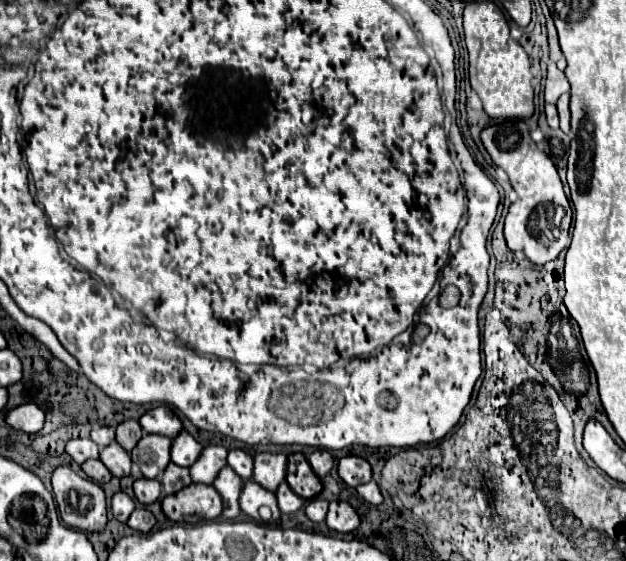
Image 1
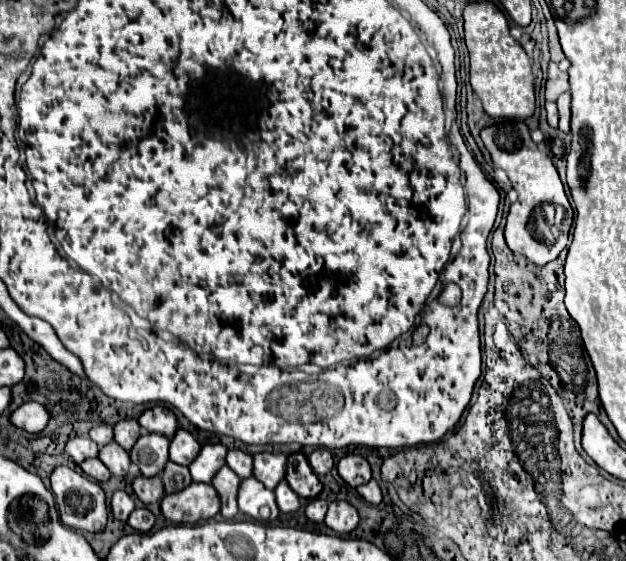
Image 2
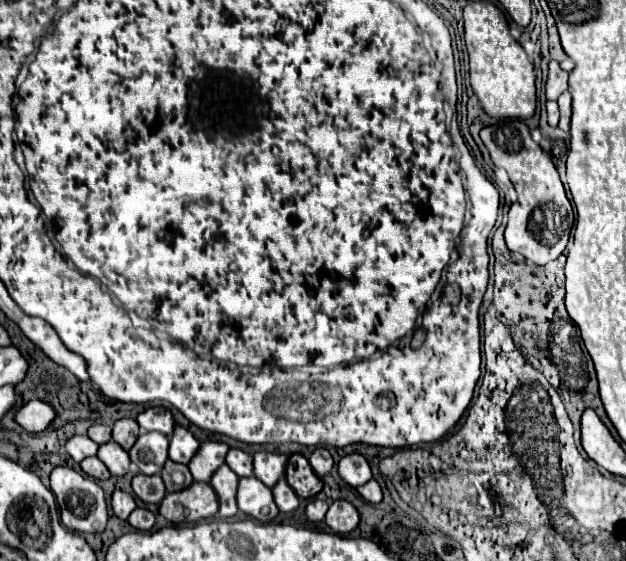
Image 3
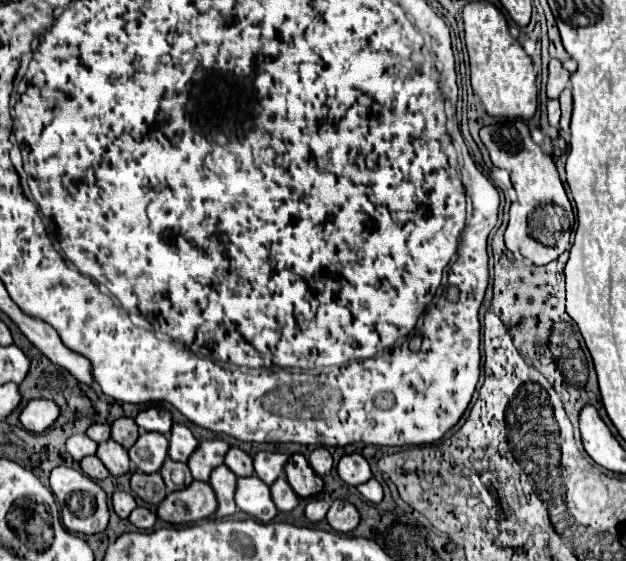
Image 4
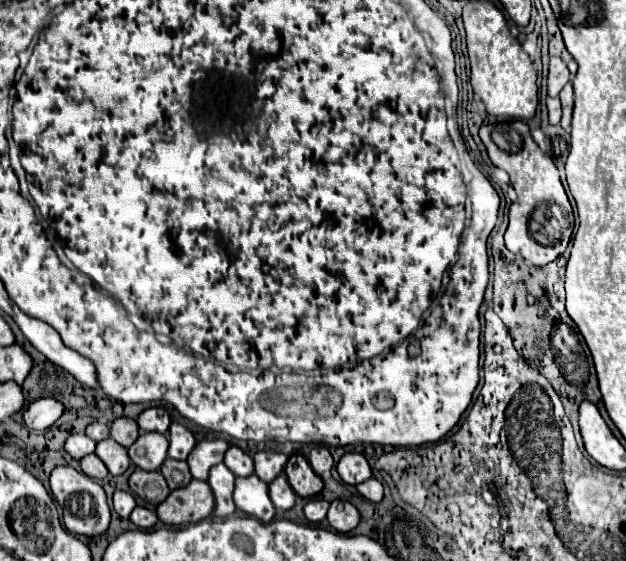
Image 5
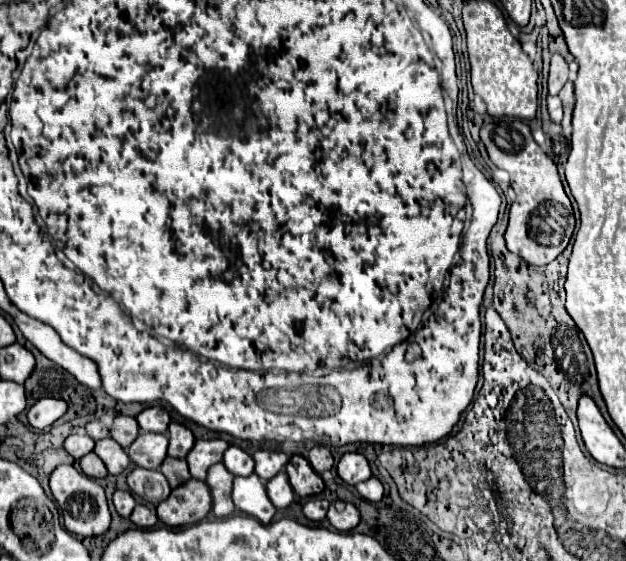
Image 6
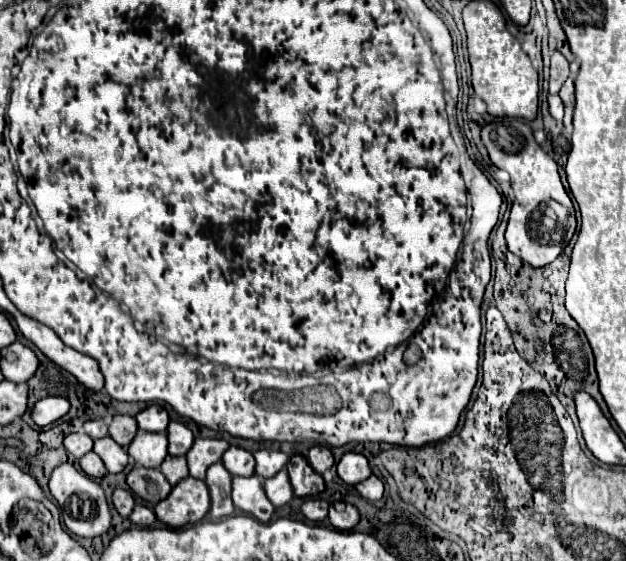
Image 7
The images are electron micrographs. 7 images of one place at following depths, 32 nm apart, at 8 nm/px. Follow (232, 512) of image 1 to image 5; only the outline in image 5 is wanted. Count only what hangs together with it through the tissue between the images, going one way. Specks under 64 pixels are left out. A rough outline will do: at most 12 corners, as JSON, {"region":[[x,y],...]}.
{"region":[[224,464],[210,468],[214,516],[230,516],[234,474]]}

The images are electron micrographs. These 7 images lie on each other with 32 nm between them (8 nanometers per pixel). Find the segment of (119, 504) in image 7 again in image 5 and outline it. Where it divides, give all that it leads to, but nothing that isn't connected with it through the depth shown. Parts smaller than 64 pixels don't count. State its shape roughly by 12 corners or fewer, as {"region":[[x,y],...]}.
{"region":[[114,492],[112,502],[120,518],[128,518],[136,506],[134,496]]}

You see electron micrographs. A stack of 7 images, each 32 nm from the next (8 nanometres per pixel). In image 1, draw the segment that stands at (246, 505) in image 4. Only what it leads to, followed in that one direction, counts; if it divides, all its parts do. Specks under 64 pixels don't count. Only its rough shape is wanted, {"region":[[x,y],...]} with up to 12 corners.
{"region":[[254,480],[244,482],[240,510],[260,520],[258,508],[272,508],[272,520],[280,518],[276,496]]}

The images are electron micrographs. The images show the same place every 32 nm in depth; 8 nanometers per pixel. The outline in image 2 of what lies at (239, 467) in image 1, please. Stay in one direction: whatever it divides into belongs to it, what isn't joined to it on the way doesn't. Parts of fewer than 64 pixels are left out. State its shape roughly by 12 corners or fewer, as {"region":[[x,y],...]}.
{"region":[[230,450],[226,464],[240,476],[252,476],[252,456]]}

